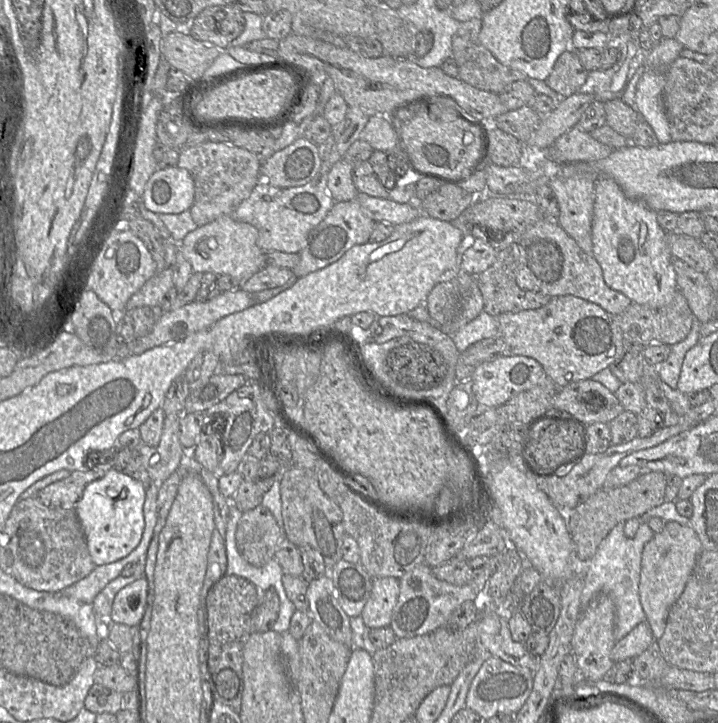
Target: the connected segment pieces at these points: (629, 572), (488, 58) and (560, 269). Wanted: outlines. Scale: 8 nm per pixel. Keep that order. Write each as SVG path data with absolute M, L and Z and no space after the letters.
M665 501L640 517L641 524L633 538L628 538L624 534L626 521L618 523L600 543L593 558L585 565L580 614L587 608L590 600L597 592L610 593L616 607L614 627L616 642L629 634L639 623L647 620L640 602L639 582L642 551L645 544L655 534L647 525L648 520L652 517L659 517L665 521L675 521L681 525L690 525L690 519L678 513L675 502Z
M474 18L461 23L452 38L452 57L458 66L458 77L462 81L480 90L499 94L504 88L516 80L527 80L528 77L524 72L505 66L485 48L480 40L479 33L482 27L482 19Z
M540 220L510 248L517 260L516 283L523 290L542 292L551 298L573 295L599 305L612 316L621 314L632 303L605 283L602 268L594 256L584 252L556 220Z

